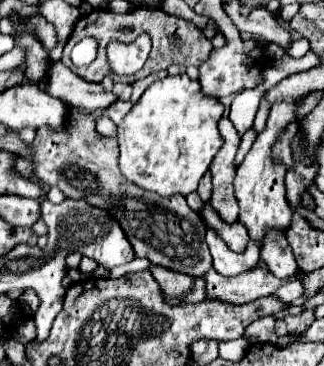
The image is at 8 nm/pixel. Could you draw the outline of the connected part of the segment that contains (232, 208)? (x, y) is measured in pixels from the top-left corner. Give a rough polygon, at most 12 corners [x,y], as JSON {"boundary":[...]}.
{"boundary":[[229,117],[219,121],[223,145],[209,167],[209,203],[221,221],[235,223],[233,159],[241,139]]}

